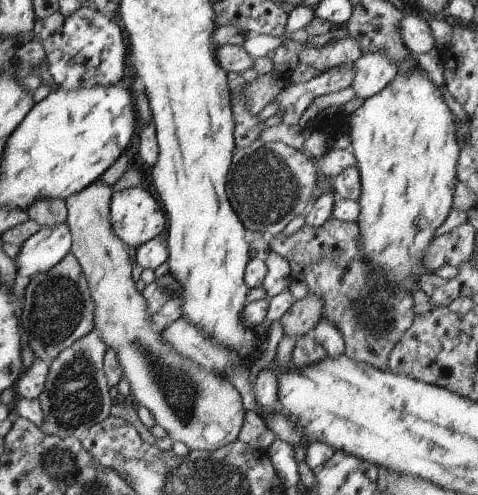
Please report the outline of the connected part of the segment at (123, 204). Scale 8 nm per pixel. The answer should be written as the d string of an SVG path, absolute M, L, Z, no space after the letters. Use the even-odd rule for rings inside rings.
M131 187L112 191L108 206L108 219L111 232L126 246L136 249L157 235L164 235L166 218L157 197L145 188Z

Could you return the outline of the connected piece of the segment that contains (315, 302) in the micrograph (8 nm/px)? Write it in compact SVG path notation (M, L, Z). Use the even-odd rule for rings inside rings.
M307 292L305 297L294 300L289 310L279 319L282 334L295 338L307 334L320 320L321 312L323 312L321 296Z

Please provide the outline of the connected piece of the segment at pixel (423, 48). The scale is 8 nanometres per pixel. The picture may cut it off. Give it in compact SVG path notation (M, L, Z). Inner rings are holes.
M417 13L403 15L399 20L399 34L403 47L411 54L422 54L436 46L425 17Z

